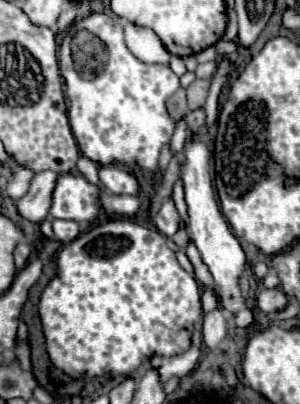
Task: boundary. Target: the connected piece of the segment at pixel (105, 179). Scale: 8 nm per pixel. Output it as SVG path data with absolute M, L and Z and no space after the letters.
M117 164L101 166L99 180L105 186L105 190L111 194L137 194L139 192L139 182L135 174Z

